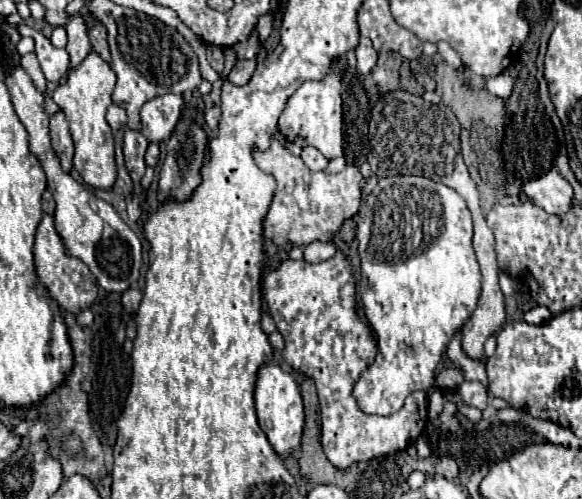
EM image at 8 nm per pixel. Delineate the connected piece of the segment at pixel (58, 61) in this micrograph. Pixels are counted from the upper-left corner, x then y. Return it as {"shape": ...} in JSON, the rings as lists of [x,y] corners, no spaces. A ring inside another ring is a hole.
{"shape":[[[19,24],[17,30],[22,36],[34,39],[36,46],[36,57],[40,61],[40,67],[50,83],[58,83],[70,67],[70,55],[66,49],[56,49],[54,45],[41,32],[32,29],[26,24]]]}

